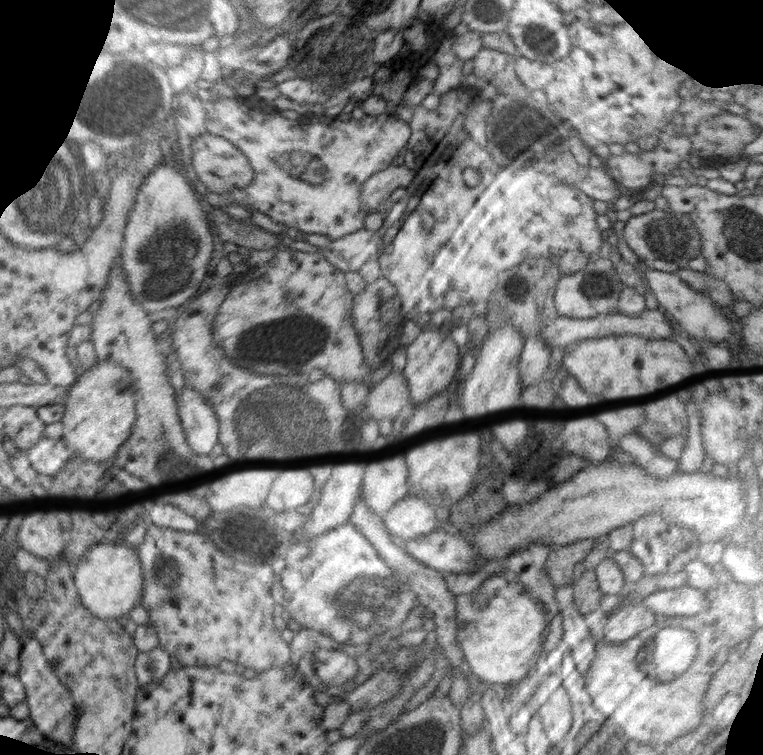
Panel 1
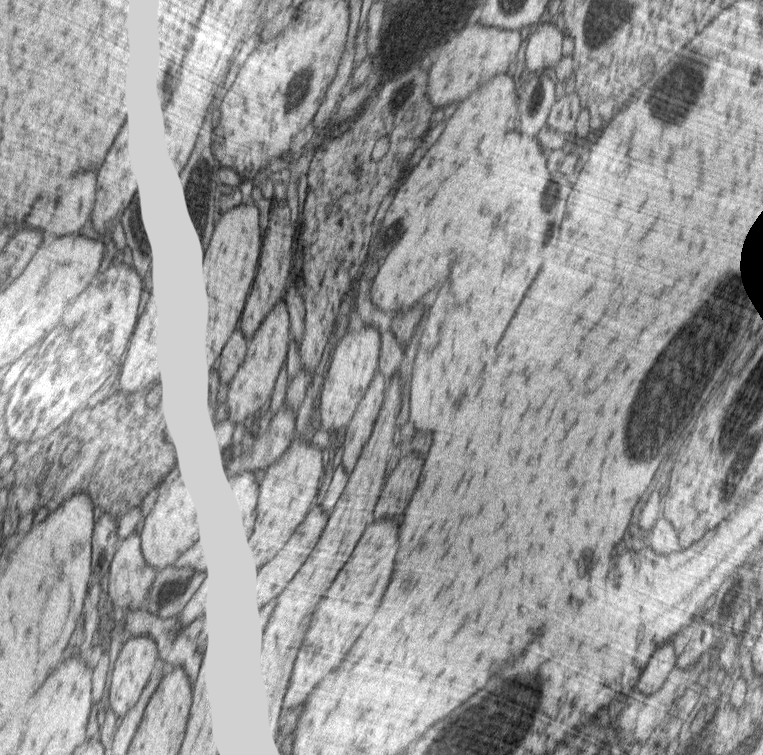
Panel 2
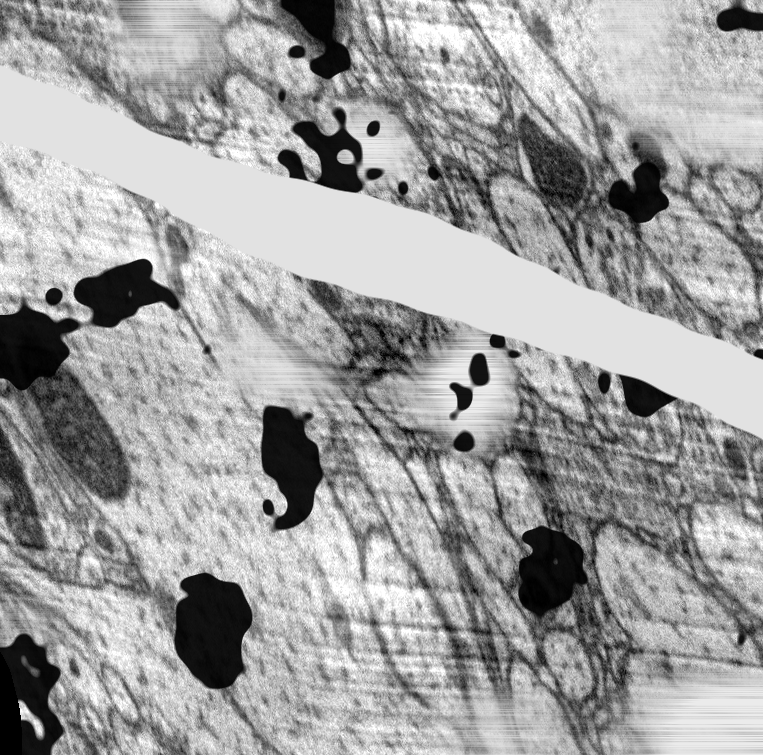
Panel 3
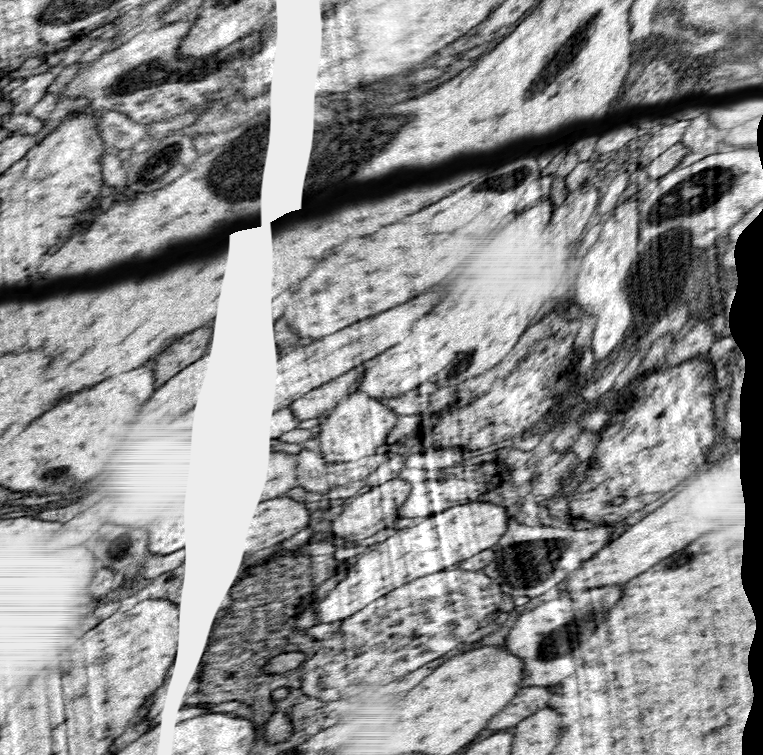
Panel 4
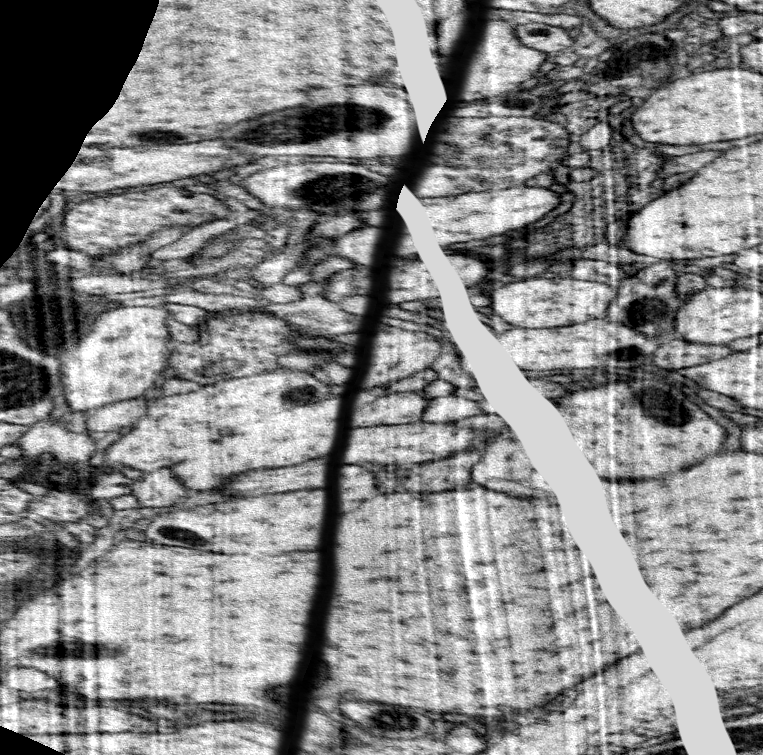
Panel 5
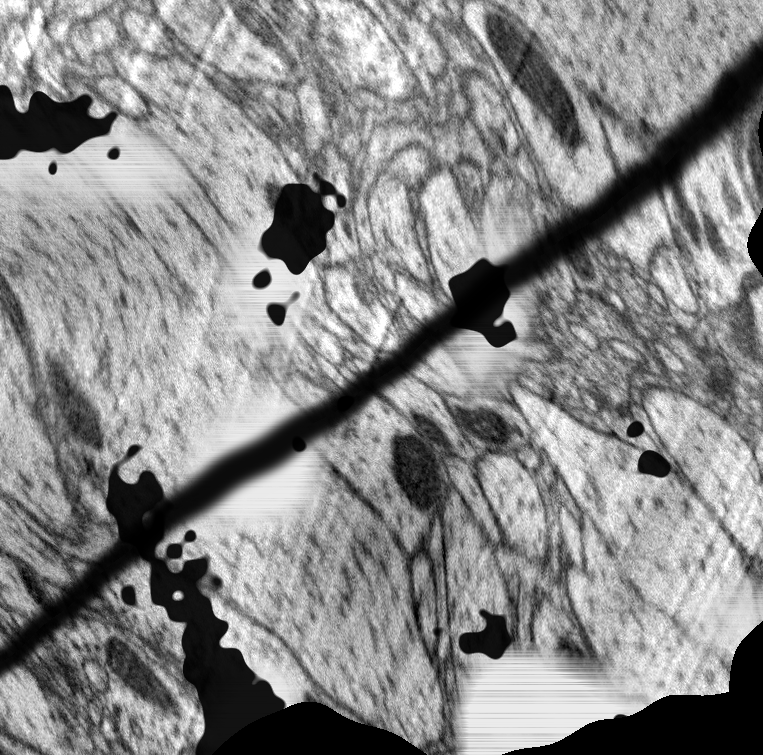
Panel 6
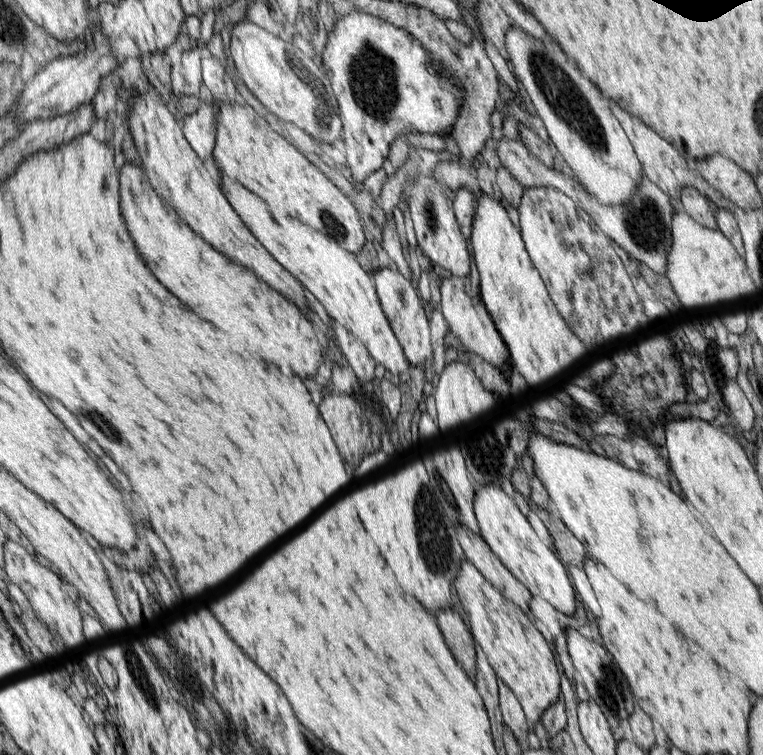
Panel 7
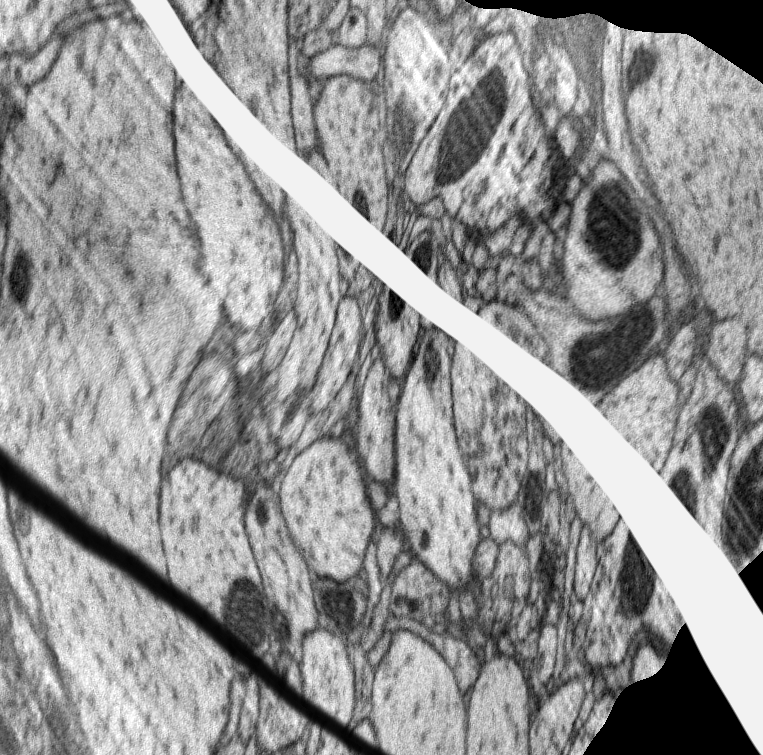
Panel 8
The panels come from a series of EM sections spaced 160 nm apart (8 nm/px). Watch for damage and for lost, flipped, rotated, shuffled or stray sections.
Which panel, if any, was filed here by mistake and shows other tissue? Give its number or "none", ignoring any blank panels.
1

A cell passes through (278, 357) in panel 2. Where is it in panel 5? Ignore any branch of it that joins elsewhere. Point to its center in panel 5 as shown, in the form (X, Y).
(419, 281)

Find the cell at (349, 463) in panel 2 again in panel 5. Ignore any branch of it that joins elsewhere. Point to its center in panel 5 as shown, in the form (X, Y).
(395, 409)

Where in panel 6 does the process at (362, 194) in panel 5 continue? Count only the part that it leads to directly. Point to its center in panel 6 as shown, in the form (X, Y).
(487, 108)

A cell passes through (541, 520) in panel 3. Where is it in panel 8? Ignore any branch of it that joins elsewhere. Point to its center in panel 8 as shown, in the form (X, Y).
(322, 506)

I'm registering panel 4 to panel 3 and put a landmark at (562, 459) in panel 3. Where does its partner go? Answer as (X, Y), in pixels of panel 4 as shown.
(284, 583)

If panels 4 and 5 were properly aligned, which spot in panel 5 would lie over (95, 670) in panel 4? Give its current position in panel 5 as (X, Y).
(745, 217)

